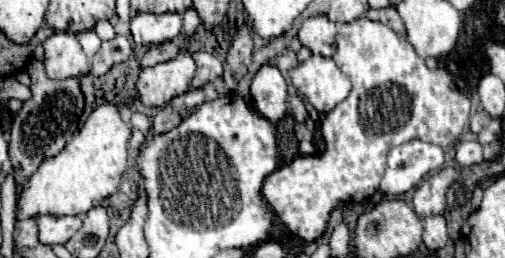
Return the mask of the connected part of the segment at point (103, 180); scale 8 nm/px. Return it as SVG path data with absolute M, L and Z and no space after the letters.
M117 104L97 106L79 134L55 156L43 160L39 170L25 186L17 218L31 218L41 214L71 216L87 212L95 202L101 202L119 190L121 176L127 168L127 142L131 140L131 126L123 122Z

